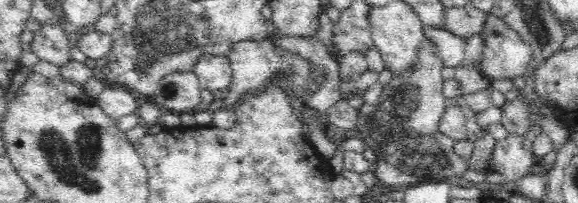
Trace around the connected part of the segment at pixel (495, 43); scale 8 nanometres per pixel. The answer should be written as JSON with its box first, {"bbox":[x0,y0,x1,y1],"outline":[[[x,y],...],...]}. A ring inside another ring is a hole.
{"bbox":[479,17,532,83],"outline":[[[490,17],[481,31],[484,49],[479,73],[490,83],[525,76],[532,61],[532,48],[502,19]]]}

